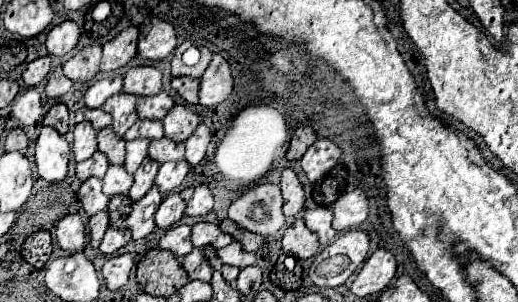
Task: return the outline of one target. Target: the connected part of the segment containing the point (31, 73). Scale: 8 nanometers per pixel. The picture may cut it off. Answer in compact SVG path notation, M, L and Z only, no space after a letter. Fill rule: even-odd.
M50 56L32 60L32 62L26 66L24 74L22 74L24 84L26 84L26 86L36 86L36 84L40 84L40 82L48 76L48 72L50 72L50 64L52 64L52 62L50 62Z

